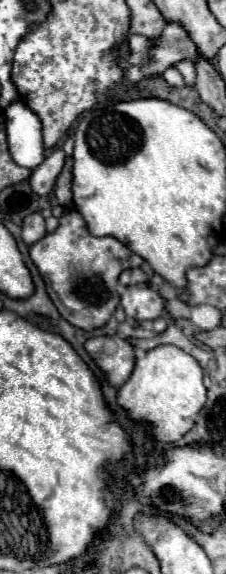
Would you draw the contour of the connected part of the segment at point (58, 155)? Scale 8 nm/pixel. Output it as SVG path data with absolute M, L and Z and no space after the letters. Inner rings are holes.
M56 148L50 156L46 156L46 160L32 170L32 176L30 176L30 188L38 194L38 196L48 196L54 188L54 182L58 178L58 174L62 172L62 156L64 152L60 148Z

